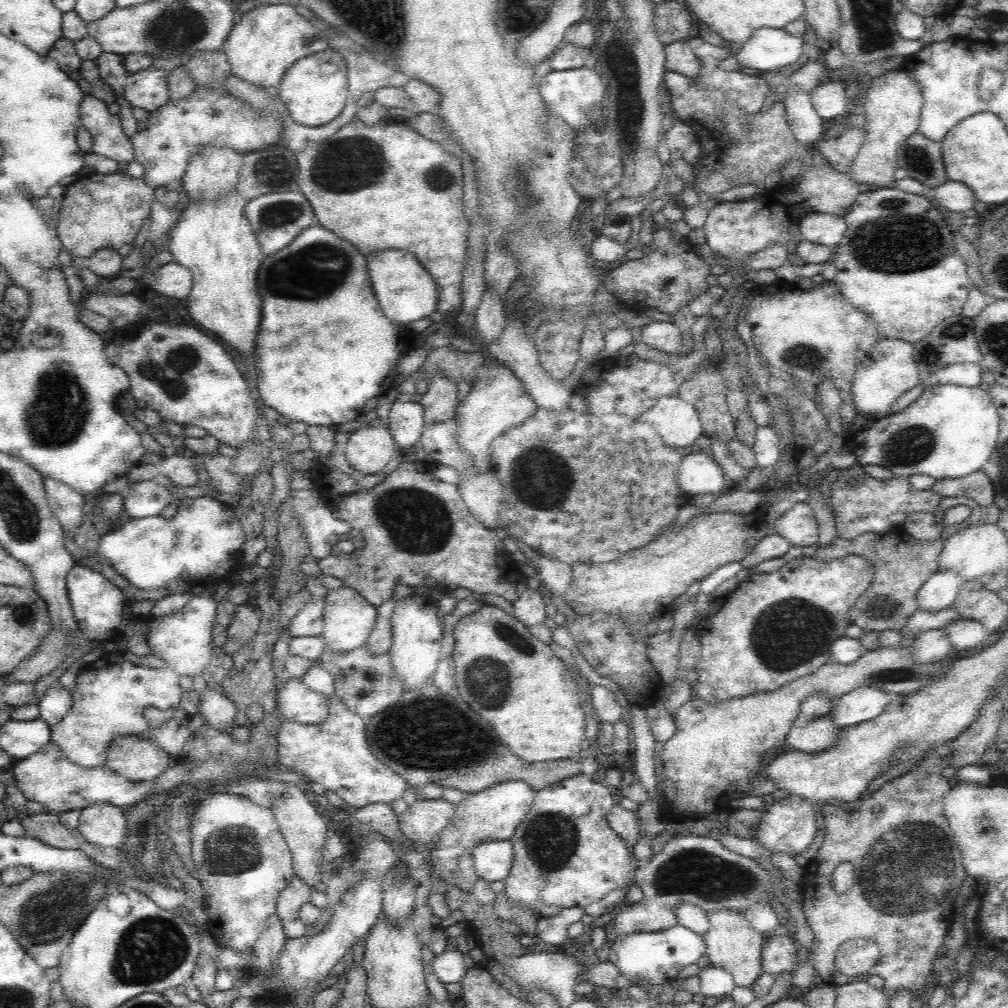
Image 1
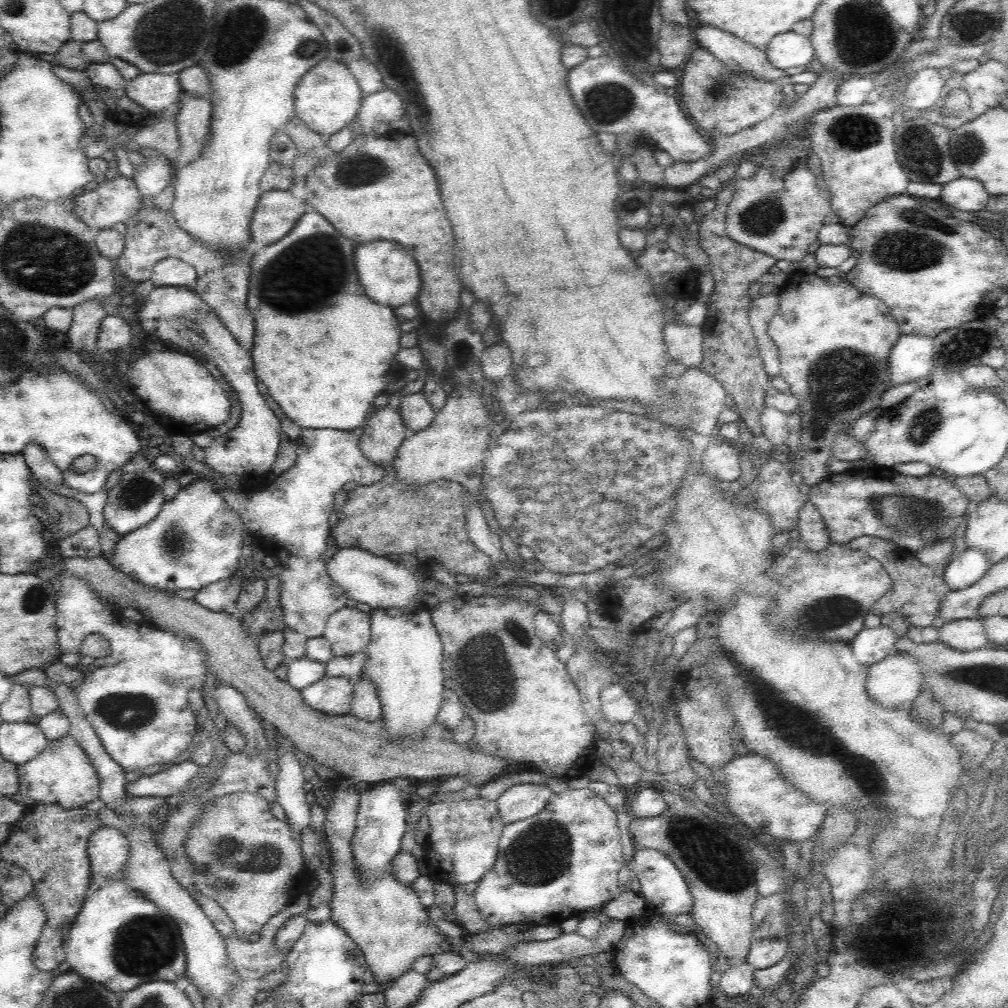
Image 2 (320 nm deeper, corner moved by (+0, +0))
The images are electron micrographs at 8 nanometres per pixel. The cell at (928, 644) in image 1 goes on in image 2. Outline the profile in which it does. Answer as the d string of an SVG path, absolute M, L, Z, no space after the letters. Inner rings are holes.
M983 618L952 619L939 628L939 641L948 644L956 650L972 652L990 646L986 636Z

